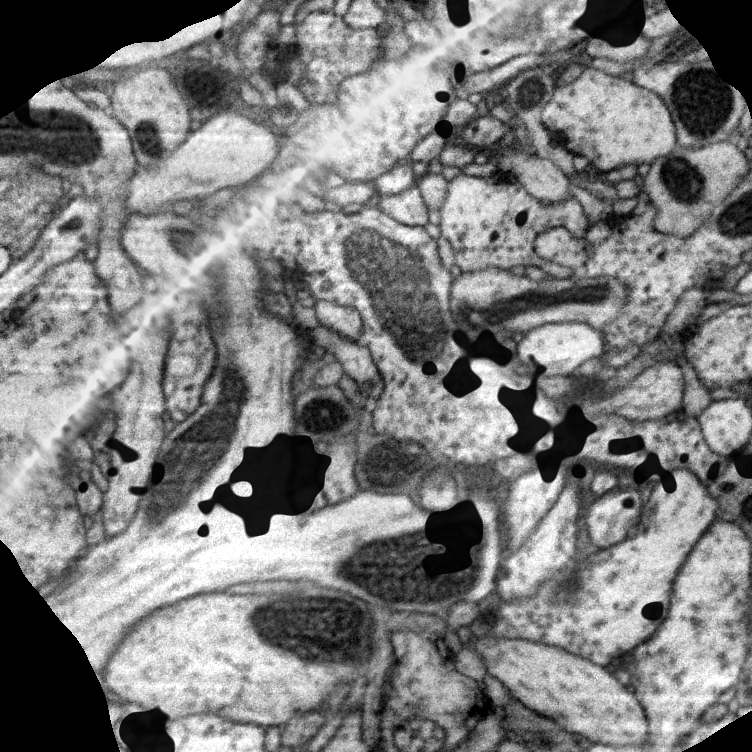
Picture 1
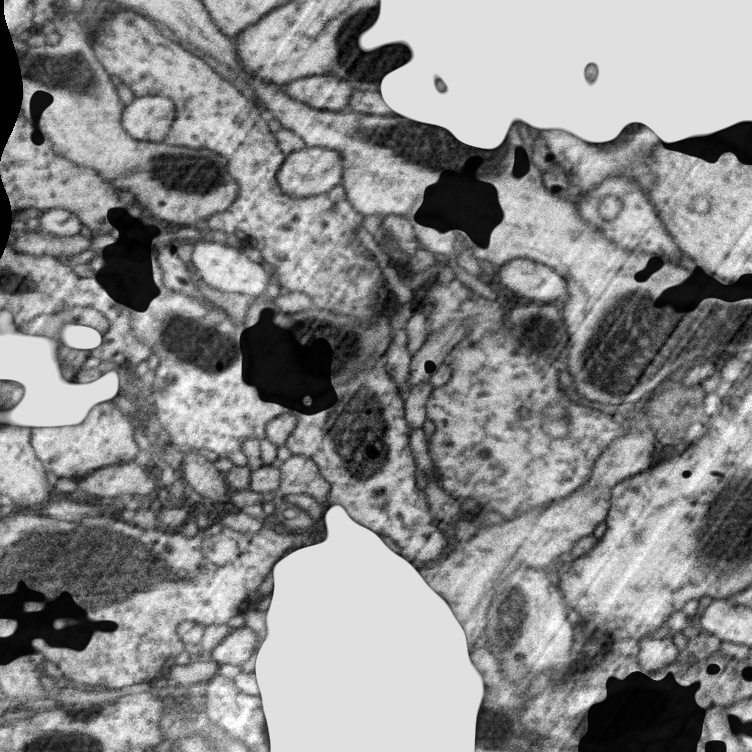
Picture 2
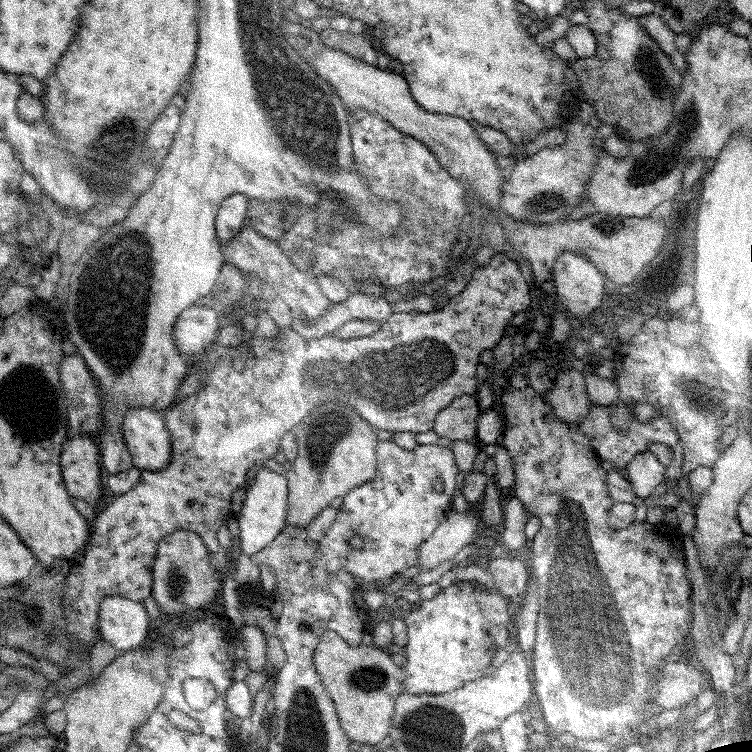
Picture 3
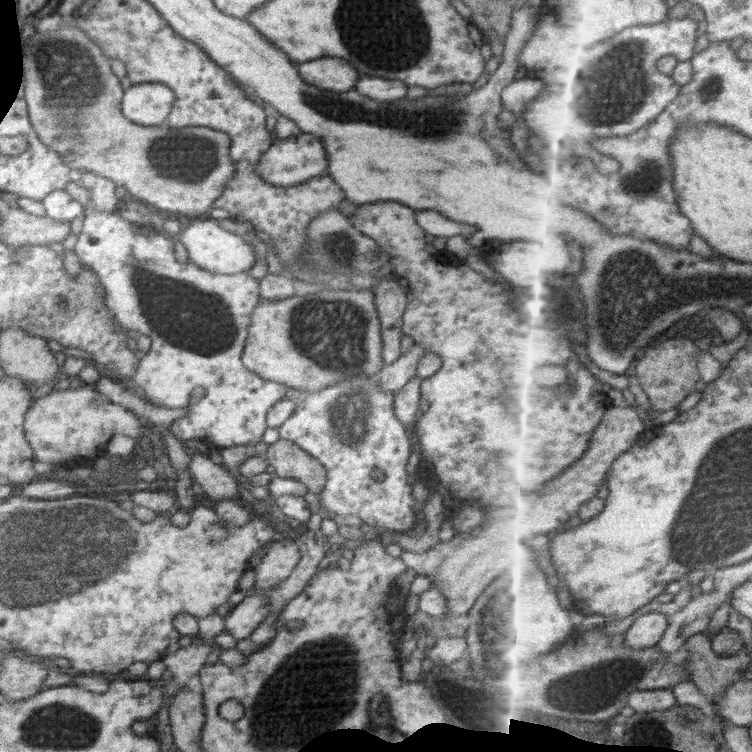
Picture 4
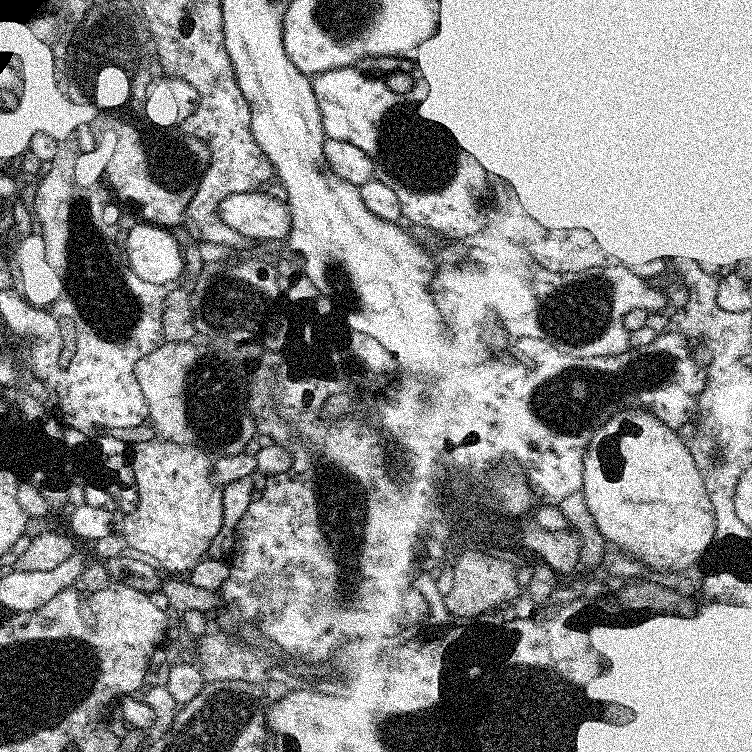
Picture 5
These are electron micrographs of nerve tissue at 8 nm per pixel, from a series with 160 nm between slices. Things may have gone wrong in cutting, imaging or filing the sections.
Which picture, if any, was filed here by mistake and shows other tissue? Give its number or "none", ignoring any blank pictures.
none

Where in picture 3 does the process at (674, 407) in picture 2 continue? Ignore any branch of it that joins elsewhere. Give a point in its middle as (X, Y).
(356, 46)

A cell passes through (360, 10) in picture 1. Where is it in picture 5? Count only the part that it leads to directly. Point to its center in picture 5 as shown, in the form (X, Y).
(20, 592)

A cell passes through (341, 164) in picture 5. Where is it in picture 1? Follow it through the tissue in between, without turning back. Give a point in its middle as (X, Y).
(607, 519)

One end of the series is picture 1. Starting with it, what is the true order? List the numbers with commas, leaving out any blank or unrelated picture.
1, 3, 2, 4, 5

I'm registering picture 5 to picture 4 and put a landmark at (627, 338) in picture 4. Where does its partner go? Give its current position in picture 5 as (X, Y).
(468, 536)

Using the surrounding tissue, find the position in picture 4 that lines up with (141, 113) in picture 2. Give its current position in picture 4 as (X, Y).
(137, 95)

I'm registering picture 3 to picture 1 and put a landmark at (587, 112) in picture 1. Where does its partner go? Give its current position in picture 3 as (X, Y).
(463, 623)

